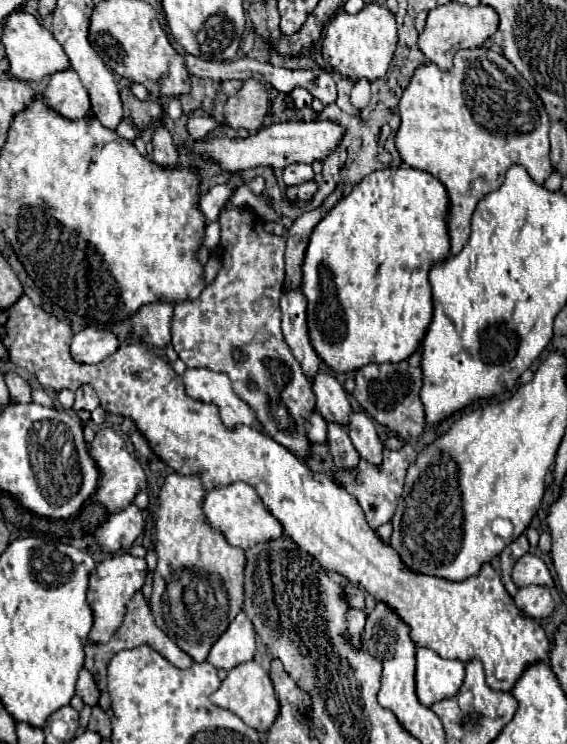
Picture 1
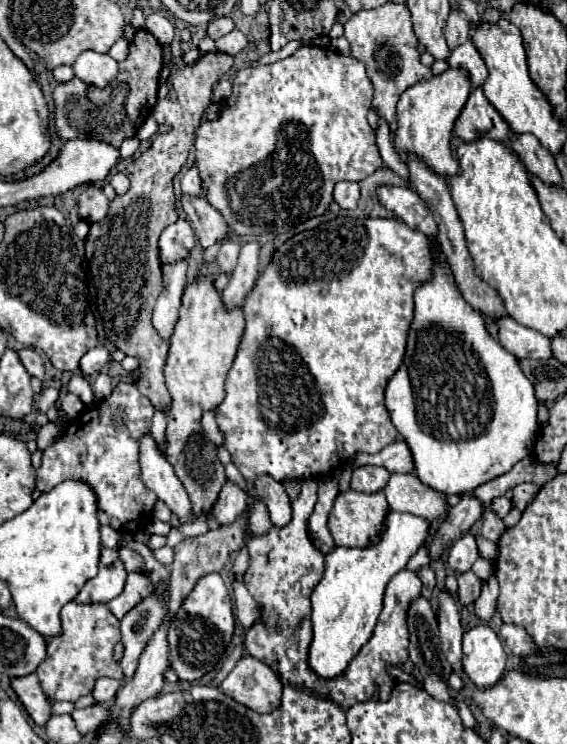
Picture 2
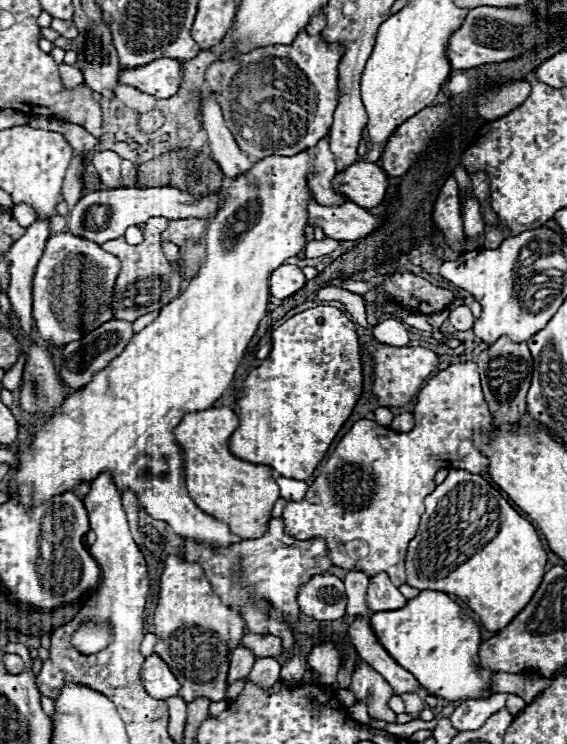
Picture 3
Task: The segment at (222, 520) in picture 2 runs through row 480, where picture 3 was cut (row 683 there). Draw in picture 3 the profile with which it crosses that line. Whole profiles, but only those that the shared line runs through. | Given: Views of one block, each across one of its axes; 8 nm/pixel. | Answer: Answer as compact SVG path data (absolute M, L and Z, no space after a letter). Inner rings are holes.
M238 646L234 652L232 652L232 658L230 658L230 670L228 670L228 684L236 682L236 680L246 680L252 666L254 666L256 658L254 654L244 648L244 646Z

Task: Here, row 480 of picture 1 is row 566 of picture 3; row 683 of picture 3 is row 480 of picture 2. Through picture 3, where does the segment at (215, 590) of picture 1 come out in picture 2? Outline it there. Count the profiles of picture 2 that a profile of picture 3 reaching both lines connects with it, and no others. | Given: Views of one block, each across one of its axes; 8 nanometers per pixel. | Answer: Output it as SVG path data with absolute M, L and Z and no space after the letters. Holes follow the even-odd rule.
M196 280L192 286L186 286L180 306L180 318L176 322L174 334L170 338L168 360L164 366L168 392L172 396L172 406L166 414L166 458L174 466L176 476L186 488L192 514L198 518L202 514L210 516L216 506L216 498L226 484L224 464L218 460L218 448L208 440L202 430L200 418L204 412L214 410L224 400L224 380L232 368L240 338L244 332L244 314L242 310L226 312L218 290L210 280Z

